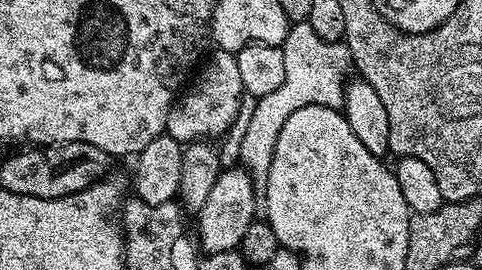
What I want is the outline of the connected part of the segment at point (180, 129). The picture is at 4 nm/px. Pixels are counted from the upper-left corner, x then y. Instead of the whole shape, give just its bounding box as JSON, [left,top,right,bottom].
[165,49,244,144]

